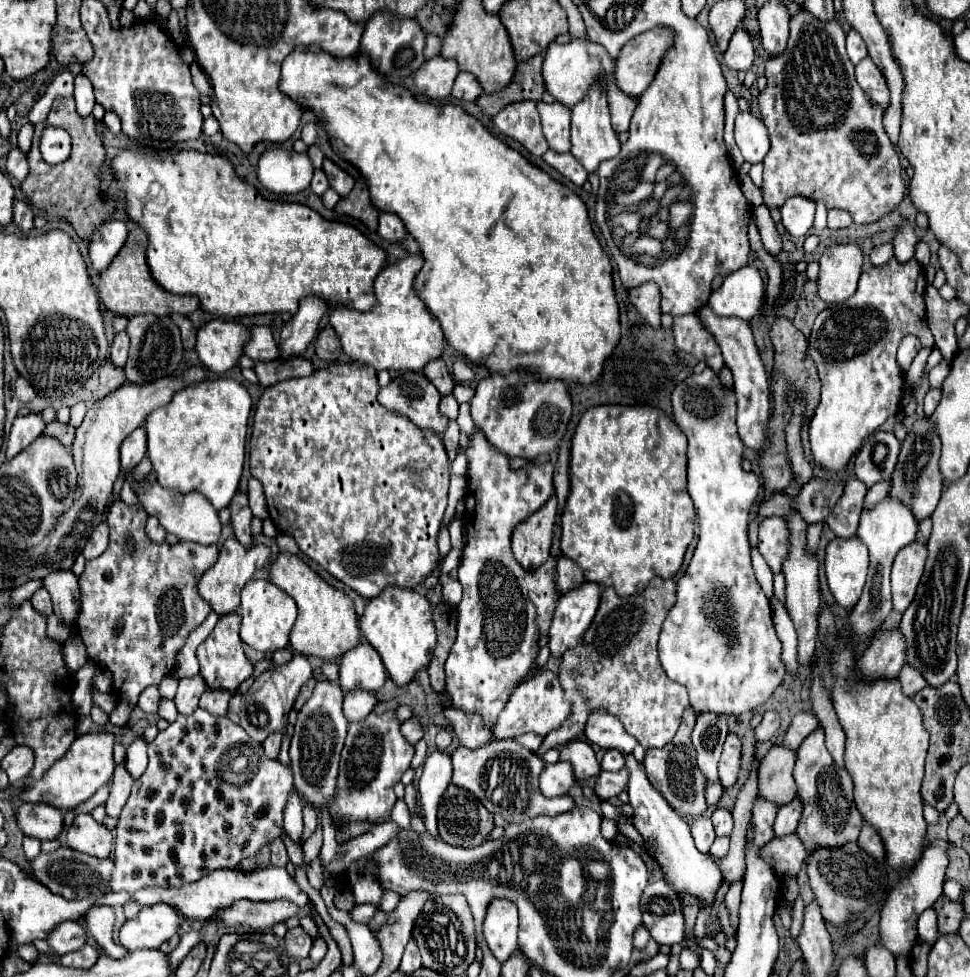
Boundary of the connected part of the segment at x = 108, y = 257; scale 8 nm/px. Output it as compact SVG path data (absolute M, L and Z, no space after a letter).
M119 220L103 222L93 232L89 242L89 258L91 258L91 266L97 272L103 272L103 268L111 264L111 260L115 258L115 252L119 252L119 248L125 244L127 232L129 230L125 222L119 222Z

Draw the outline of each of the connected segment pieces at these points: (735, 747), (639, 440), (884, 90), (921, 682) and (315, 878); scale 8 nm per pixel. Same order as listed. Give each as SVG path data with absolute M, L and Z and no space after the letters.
M731 732L723 744L723 756L719 760L719 782L723 784L723 788L735 784L739 764L741 764L741 742L737 734Z
M593 406L589 408L577 424L575 436L571 440L571 494L567 498L563 510L563 536L561 536L561 552L579 564L585 572L585 580L613 586L617 588L619 596L633 596L641 594L649 580L655 576L673 578L683 562L685 550L693 538L693 520L695 520L695 506L687 492L687 438L681 428L661 410L655 406Z
M867 56L863 58L857 66L855 66L855 78L859 82L859 86L863 88L863 92L879 102L881 108L887 108L889 104L889 88L885 84L885 76L879 72L879 68L875 66L875 62Z
M909 664L903 666L903 670L901 670L901 674L897 678L899 678L901 688L903 688L903 692L907 696L913 696L913 694L917 694L919 690L923 690L927 686L927 680L915 668L911 668Z
M319 858L311 860L309 866L307 866L307 878L309 878L309 884L319 890L323 886L323 868L321 868L321 862Z

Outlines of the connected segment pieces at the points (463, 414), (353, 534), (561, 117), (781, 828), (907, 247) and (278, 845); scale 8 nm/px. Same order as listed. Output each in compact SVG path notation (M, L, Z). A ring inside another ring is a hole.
M461 404L461 406L459 406L459 418L457 418L457 422L459 422L459 428L461 428L463 432L467 432L467 436L471 436L471 432L475 430L475 426L473 426L473 420L471 420L469 404Z
M335 362L329 368L315 370L307 378L289 378L289 380L277 382L275 386L265 388L263 396L257 402L257 410L253 418L251 450L249 450L251 476L263 484L267 506L269 506L269 516L275 528L291 534L297 540L303 554L307 554L311 560L321 564L337 580L351 586L365 600L379 596L387 586L415 588L433 570L437 562L437 534L439 534L443 514L447 508L447 492L449 492L449 476L451 476L449 458L447 458L441 438L431 430L417 428L405 416L383 408L377 402L377 392L379 392L377 372L373 366L363 364L363 362Z
M539 102L539 114L541 114L543 134L549 142L549 148L557 152L569 152L571 150L571 140L569 140L571 110L559 102L553 104Z
M799 796L793 798L789 804L783 804L775 818L775 826L773 826L775 834L781 838L781 836L795 832L799 826L799 820L801 820L801 812L803 812L803 802Z
M903 222L897 230L895 230L895 238L893 238L893 252L895 258L899 262L907 262L913 258L915 254L915 246L919 244L917 232L909 222Z
M273 840L271 842L271 864L275 866L287 866L289 862L289 856L287 856L287 850L285 850L285 844L283 840Z

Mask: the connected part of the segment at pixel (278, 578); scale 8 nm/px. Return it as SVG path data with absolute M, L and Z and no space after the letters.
M281 552L271 564L269 574L271 574L271 582L281 590L285 590L297 604L297 620L293 624L289 638L289 644L293 646L295 652L303 656L319 656L333 660L359 644L361 634L359 634L357 614L351 598L345 592L329 586L299 556L291 552Z

